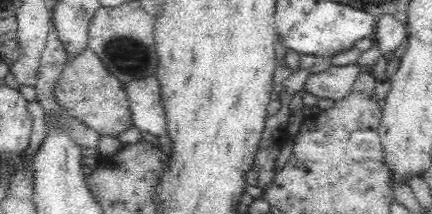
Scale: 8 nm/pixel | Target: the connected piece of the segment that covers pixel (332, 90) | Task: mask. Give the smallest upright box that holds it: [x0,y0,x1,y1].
[303,62,365,101]

